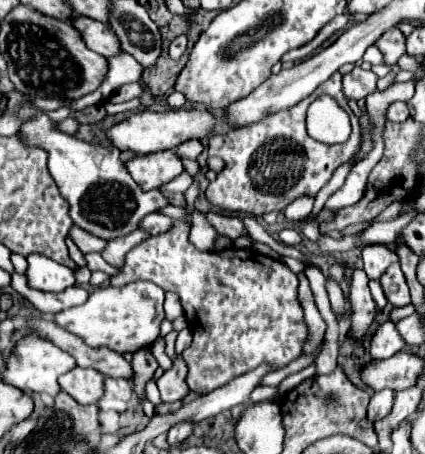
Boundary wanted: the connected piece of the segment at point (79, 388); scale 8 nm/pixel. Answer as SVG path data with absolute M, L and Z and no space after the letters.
M76 366L72 372L66 372L58 382L60 388L76 398L76 402L80 404L98 402L104 392L104 374L80 366Z

